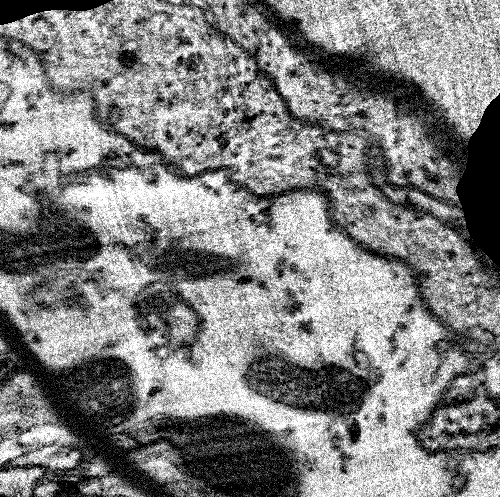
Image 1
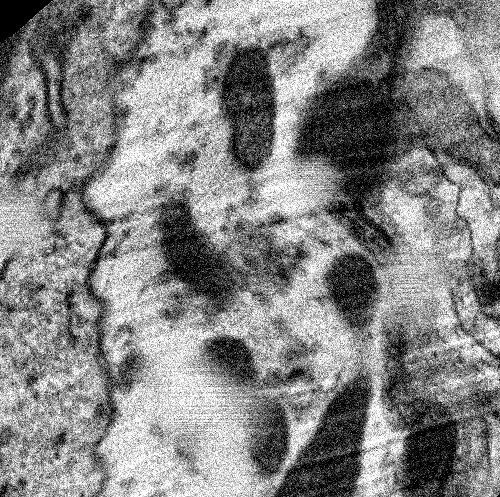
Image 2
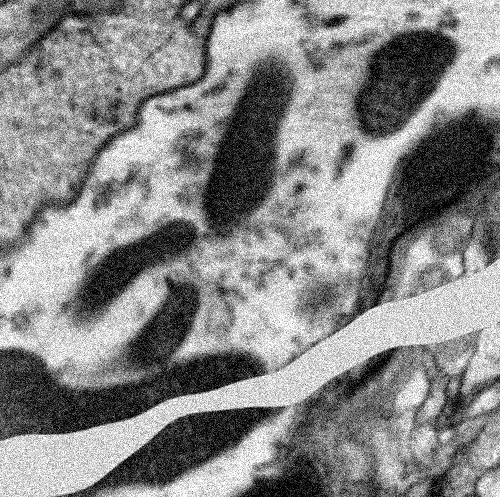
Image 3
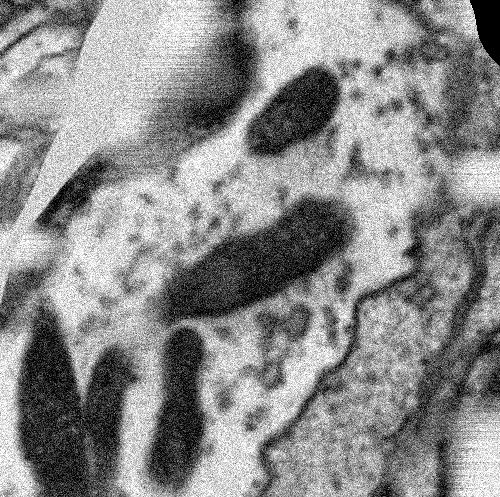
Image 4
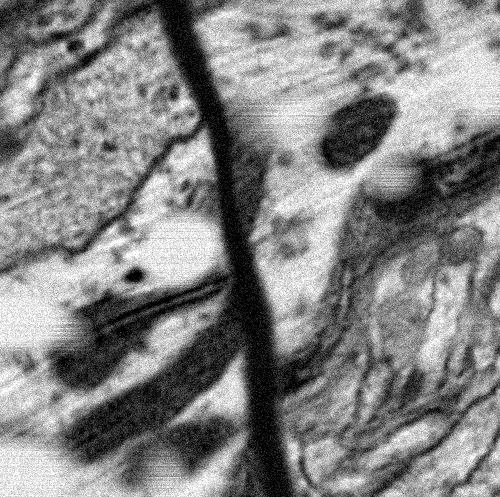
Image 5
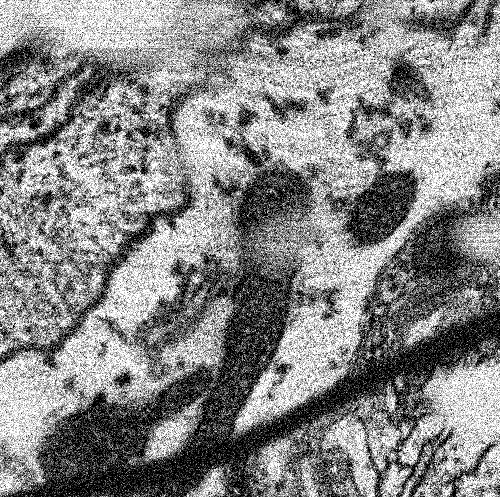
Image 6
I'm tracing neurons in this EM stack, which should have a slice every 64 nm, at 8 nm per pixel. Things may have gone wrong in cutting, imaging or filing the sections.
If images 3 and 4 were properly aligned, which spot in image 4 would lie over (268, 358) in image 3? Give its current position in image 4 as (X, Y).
(52, 290)

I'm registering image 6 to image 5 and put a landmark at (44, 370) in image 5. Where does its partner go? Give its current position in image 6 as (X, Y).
(40, 476)

